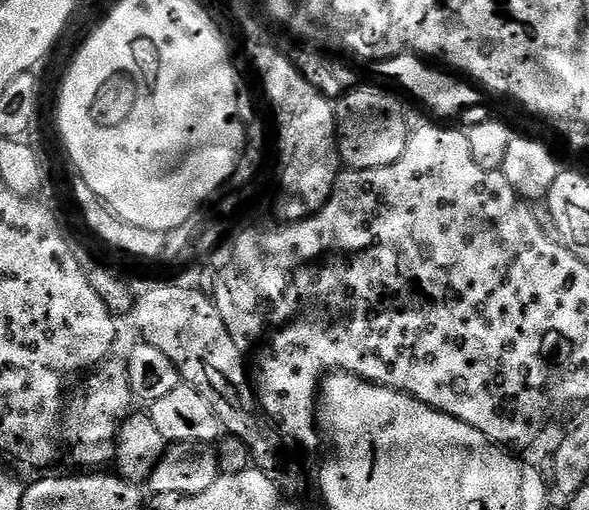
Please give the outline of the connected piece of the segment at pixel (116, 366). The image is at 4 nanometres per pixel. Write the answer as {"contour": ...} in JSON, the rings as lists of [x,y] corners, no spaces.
{"contour":[[[109,357],[103,363],[93,367],[91,371],[83,376],[80,388],[76,392],[71,392],[67,400],[62,416],[62,439],[72,450],[72,459],[76,463],[81,463],[84,469],[100,469],[103,463],[111,464],[116,458],[116,438],[120,432],[120,427],[128,420],[129,415],[133,414],[134,396],[130,383],[130,373],[128,364],[123,358]]]}

